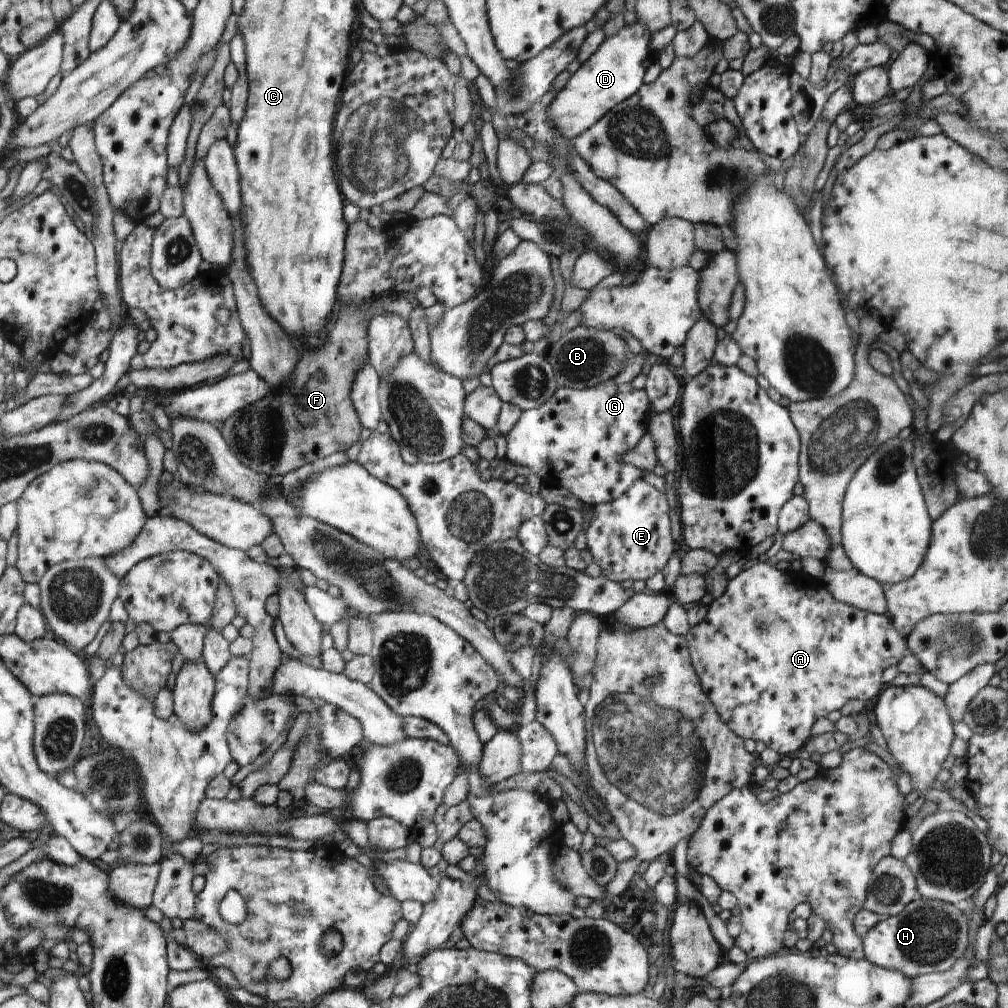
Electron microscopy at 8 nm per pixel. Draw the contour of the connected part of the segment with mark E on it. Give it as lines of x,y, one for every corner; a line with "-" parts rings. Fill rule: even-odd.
638,479
618,500
595,506
592,512
591,523
583,539
593,556
593,562
600,566
604,577
617,583
646,580
666,566
676,542
670,532
664,492

